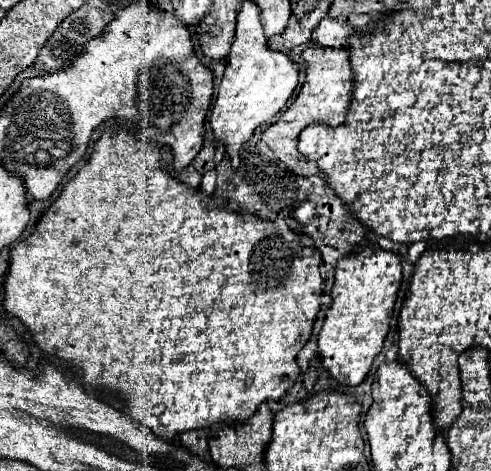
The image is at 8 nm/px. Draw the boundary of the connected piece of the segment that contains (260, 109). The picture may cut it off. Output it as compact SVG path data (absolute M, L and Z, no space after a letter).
M246 2L238 14L236 36L230 54L226 56L228 66L220 82L218 98L210 116L214 142L224 144L224 150L234 170L240 164L240 150L250 140L252 132L260 124L270 122L270 118L284 108L294 88L298 86L298 66L290 62L288 54L272 52L268 48L268 40L264 36L258 12L260 10L254 2Z

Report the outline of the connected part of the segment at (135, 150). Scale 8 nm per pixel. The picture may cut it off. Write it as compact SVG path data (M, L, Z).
M108 130L96 140L90 160L64 186L58 200L52 202L36 224L36 230L10 250L12 260L4 282L4 310L28 328L42 354L56 356L78 370L86 392L100 398L114 396L120 402L122 412L146 424L162 440L174 442L182 432L206 430L216 424L244 422L262 402L280 400L286 392L290 392L300 376L296 354L312 334L324 282L320 276L320 260L314 258L314 242L306 234L280 234L272 228L272 224L262 222L262 218L248 212L228 212L224 205L219 199L204 196L200 190L188 188L172 174L164 172L160 166L160 152L156 148L132 138L126 130Z

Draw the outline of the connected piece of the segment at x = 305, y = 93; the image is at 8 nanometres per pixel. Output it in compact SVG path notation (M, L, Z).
M308 46L302 52L302 66L304 66L304 84L294 98L294 102L288 106L288 110L278 118L278 122L270 124L262 132L262 142L270 146L270 150L282 160L294 174L298 176L312 176L320 174L314 164L298 154L296 142L300 132L310 124L328 124L338 126L344 122L344 116L348 112L350 96L353 90L353 74L350 63L348 63L350 50L344 48L322 48L322 46Z

